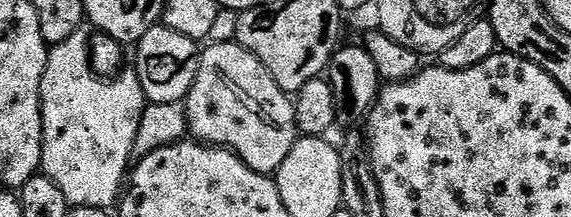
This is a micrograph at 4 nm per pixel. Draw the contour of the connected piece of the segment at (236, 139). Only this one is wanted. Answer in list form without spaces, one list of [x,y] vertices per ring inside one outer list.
[[[212,42],[207,47],[200,53],[198,74],[186,97],[191,139],[229,148],[250,170],[272,176],[286,162],[286,154],[298,139],[295,103],[270,78],[270,70],[238,42]]]

